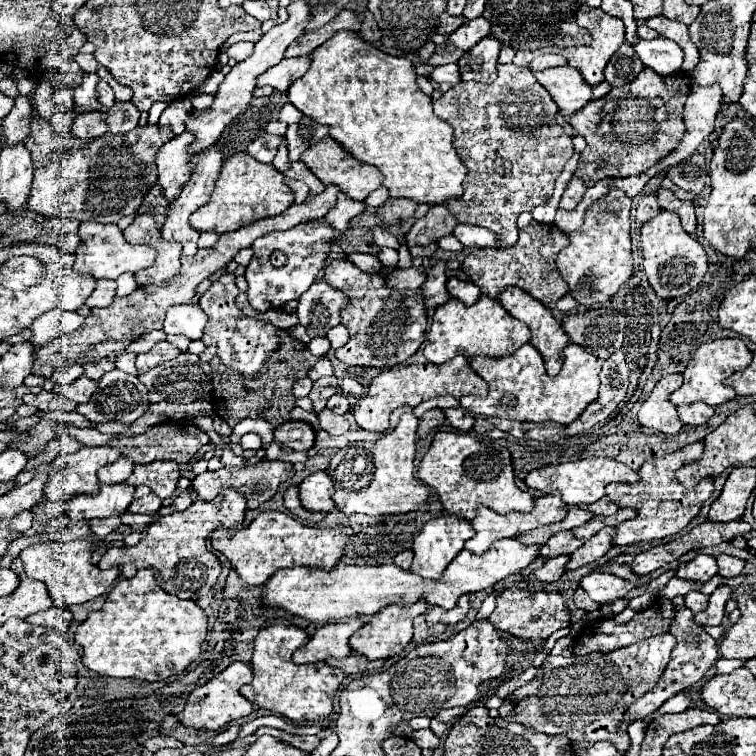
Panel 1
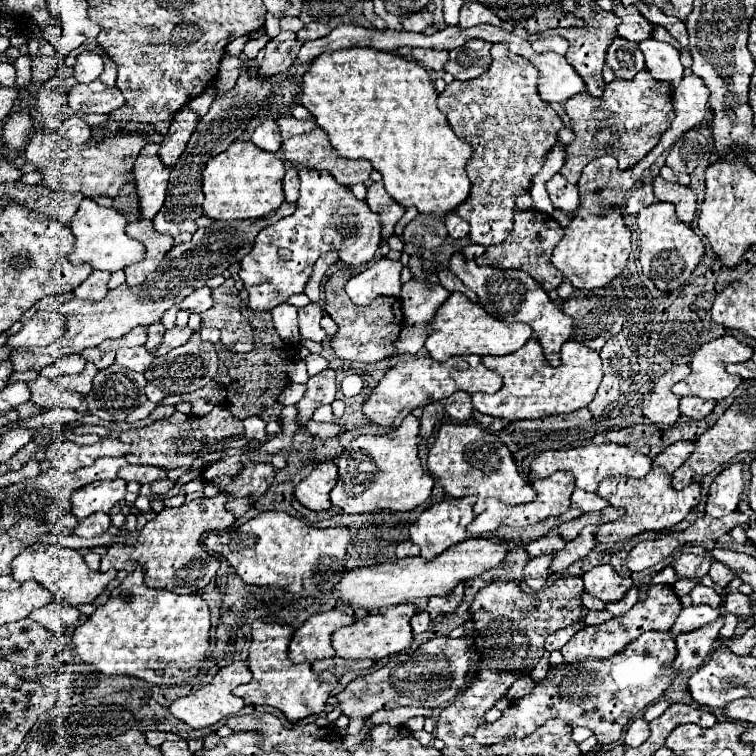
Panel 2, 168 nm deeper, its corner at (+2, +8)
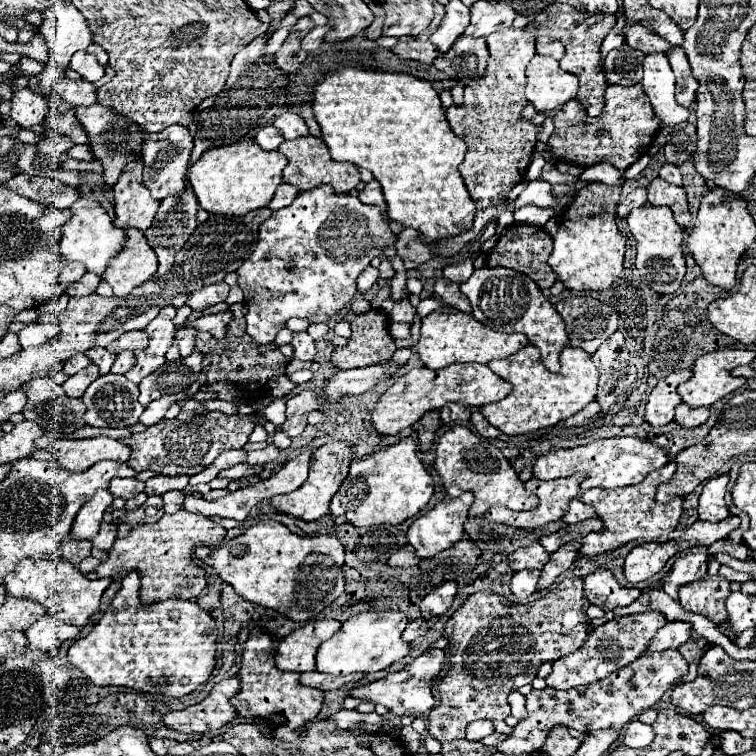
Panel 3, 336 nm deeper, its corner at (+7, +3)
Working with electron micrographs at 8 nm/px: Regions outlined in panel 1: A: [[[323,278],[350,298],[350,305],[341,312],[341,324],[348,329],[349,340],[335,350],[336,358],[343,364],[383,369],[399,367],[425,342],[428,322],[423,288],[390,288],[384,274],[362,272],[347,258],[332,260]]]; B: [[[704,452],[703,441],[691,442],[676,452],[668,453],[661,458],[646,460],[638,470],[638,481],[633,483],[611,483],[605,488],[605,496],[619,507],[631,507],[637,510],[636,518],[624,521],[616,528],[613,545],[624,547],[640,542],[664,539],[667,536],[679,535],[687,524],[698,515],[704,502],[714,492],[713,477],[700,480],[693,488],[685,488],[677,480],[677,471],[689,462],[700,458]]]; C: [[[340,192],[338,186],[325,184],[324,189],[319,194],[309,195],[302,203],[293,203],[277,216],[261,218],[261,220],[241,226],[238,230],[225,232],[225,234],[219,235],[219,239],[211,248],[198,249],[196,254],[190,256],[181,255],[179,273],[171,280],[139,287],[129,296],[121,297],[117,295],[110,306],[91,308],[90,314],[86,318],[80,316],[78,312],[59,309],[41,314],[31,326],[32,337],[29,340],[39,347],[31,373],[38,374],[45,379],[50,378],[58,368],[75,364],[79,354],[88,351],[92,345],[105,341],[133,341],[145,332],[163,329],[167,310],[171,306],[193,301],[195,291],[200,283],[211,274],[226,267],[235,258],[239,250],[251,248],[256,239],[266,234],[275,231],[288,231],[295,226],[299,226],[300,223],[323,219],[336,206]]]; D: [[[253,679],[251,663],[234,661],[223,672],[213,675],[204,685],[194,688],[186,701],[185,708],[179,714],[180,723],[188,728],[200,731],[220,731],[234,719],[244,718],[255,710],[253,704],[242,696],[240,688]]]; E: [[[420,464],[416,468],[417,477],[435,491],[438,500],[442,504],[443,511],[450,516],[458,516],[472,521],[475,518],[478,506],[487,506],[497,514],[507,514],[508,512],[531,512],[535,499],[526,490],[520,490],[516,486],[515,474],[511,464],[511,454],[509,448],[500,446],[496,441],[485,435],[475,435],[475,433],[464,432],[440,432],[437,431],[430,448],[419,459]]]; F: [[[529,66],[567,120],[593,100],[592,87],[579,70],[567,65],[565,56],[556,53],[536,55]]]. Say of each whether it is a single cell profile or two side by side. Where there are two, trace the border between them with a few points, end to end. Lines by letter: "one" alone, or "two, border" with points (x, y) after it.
A: one
B: one
C: two, border (85, 318), (72, 332), (59, 335), (39, 347)
D: one
E: one
F: two, border (566, 65), (549, 67), (533, 71)

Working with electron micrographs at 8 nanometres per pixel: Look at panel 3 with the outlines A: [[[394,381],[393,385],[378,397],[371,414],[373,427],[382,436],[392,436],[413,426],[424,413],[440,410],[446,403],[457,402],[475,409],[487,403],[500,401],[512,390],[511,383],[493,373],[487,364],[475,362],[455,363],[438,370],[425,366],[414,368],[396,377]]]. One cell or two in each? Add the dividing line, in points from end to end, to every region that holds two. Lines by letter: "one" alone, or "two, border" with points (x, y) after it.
A: one

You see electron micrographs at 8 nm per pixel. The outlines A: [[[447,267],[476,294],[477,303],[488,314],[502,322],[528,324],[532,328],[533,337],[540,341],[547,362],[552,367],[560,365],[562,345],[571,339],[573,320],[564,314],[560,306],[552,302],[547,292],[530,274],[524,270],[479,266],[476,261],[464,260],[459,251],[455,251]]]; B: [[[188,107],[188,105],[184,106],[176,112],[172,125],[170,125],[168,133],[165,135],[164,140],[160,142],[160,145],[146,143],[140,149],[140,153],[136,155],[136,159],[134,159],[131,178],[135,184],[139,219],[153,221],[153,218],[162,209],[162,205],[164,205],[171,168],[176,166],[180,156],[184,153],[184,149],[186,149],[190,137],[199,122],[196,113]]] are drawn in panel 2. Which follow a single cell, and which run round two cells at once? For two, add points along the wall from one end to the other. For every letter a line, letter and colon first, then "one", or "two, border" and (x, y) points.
A: one
B: two, border (159, 145), (157, 155), (170, 169)

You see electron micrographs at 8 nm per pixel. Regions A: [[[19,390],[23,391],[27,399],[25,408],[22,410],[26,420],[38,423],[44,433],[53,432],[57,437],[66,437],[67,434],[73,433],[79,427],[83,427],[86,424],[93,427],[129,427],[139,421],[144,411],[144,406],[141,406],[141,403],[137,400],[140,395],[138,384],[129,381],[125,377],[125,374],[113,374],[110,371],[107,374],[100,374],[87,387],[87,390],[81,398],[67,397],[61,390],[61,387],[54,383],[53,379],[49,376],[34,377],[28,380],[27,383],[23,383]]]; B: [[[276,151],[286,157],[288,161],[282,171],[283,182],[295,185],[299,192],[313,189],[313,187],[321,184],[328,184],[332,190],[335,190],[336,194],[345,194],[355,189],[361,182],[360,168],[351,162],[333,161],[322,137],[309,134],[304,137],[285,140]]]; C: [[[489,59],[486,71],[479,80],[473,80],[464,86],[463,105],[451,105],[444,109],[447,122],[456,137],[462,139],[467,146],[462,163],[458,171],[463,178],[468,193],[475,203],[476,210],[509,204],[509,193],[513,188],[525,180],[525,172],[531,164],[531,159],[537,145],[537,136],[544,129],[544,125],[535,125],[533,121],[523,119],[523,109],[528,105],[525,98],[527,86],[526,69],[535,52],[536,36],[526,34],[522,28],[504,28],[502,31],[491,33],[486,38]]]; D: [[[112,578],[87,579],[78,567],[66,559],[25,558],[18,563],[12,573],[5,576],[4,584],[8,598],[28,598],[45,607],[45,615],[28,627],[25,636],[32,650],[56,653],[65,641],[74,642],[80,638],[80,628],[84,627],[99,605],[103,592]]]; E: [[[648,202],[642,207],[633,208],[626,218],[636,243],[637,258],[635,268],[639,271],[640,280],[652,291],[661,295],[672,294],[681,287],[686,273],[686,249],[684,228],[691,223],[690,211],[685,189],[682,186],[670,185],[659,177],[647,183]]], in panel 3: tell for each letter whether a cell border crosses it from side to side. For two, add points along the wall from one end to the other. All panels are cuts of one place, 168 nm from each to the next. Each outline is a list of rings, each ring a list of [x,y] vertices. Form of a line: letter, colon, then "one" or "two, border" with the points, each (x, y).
A: two, border (80, 398), (86, 407), (83, 416), (85, 424)
B: one
C: one
D: two, border (46, 611), (53, 617), (59, 618), (68, 624), (74, 624), (79, 628)
E: two, border (648, 202), (666, 206), (671, 211), (674, 219), (683, 228)

